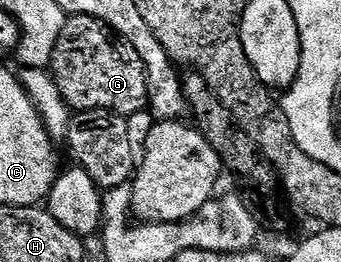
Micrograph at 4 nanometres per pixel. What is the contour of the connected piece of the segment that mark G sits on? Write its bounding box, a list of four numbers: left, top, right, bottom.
[49,16,148,117]

